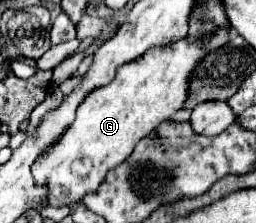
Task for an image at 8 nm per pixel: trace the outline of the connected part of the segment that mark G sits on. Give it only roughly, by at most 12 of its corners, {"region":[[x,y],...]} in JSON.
{"region":[[223,46],[149,50],[93,90],[33,164],[49,206],[97,190],[175,114],[199,60]]}

